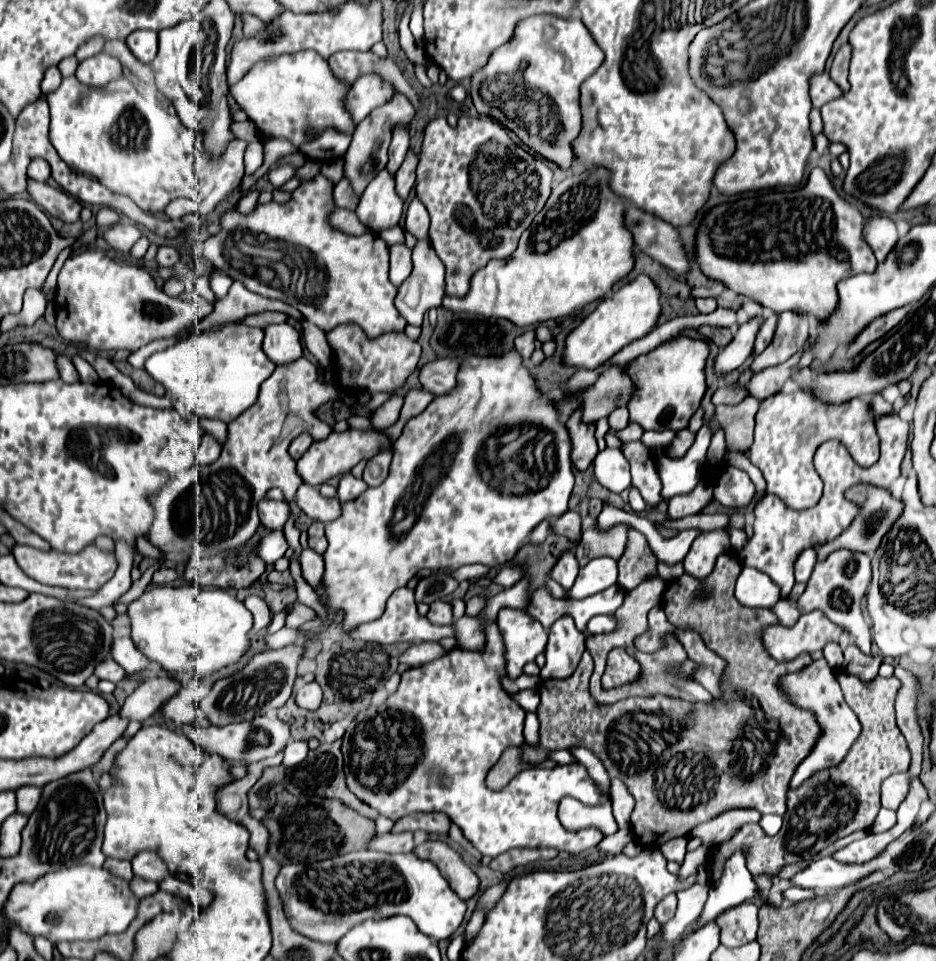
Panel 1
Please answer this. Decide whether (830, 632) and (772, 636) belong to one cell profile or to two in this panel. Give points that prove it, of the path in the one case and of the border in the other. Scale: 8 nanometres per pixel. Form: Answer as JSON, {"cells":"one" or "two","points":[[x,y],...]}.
{"cells":"one","points":[[814,633],[800,645]]}

